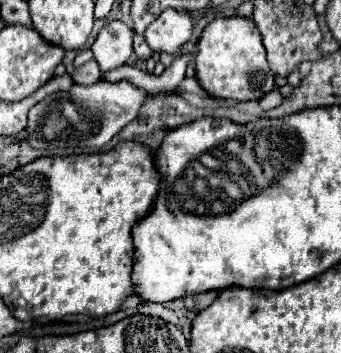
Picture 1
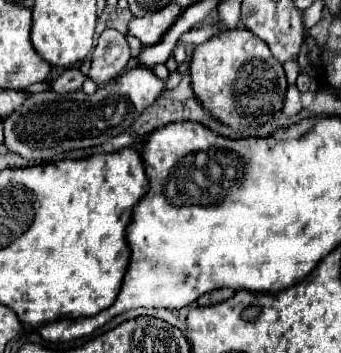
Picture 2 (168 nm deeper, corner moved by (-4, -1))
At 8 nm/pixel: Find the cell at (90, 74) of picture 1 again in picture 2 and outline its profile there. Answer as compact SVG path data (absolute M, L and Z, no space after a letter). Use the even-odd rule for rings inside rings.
M70 67L70 69L64 69L56 81L52 81L52 91L56 93L78 91L84 85L84 81L86 81L86 75L78 67Z

